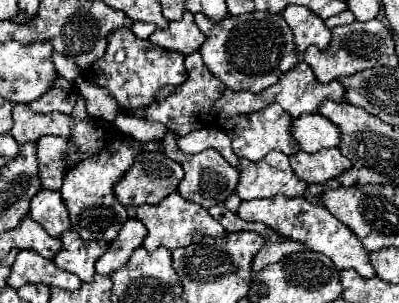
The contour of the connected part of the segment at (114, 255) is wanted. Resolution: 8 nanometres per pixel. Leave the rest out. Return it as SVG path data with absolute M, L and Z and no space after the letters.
M130 218L122 226L122 232L118 234L118 238L110 244L108 252L96 262L96 272L102 276L108 276L110 272L126 266L126 262L130 260L134 250L142 246L146 234L148 234L146 226L140 220Z

